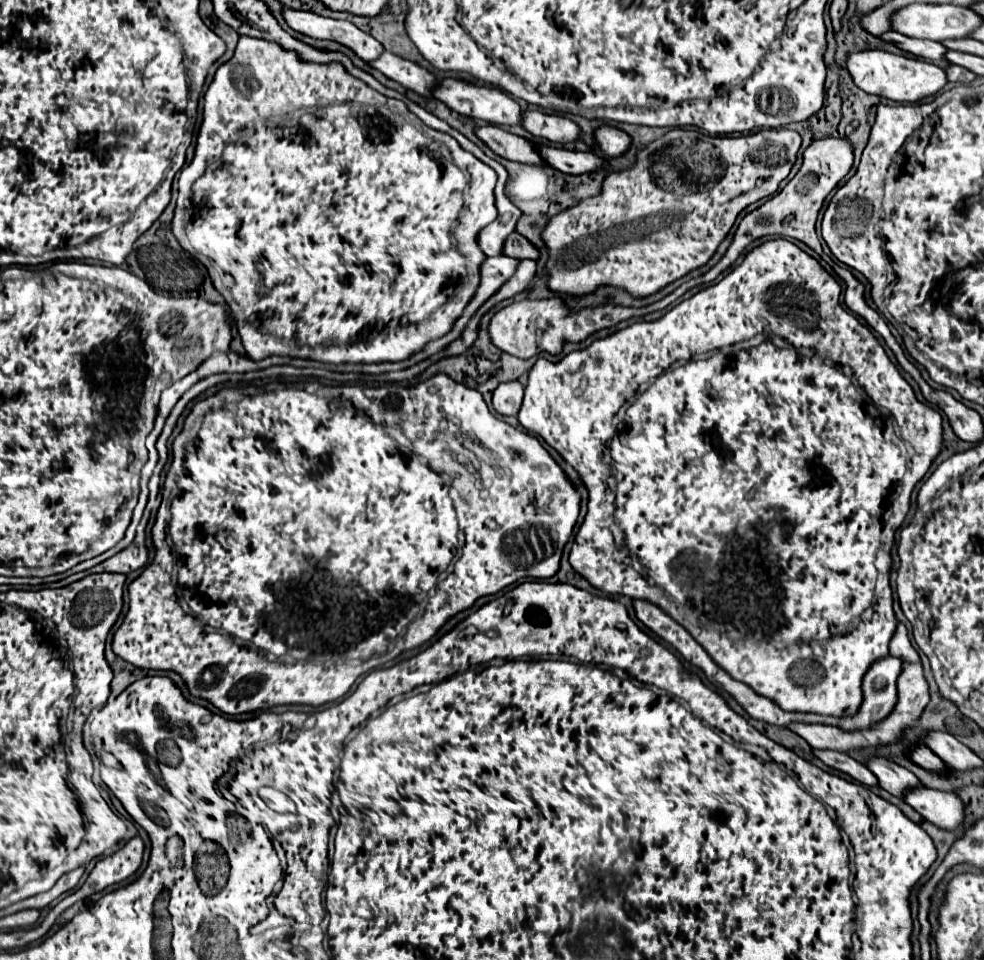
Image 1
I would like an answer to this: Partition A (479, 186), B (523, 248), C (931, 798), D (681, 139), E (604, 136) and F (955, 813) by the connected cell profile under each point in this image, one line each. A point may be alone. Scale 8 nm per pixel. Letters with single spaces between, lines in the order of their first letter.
A
B
C F
D
E

